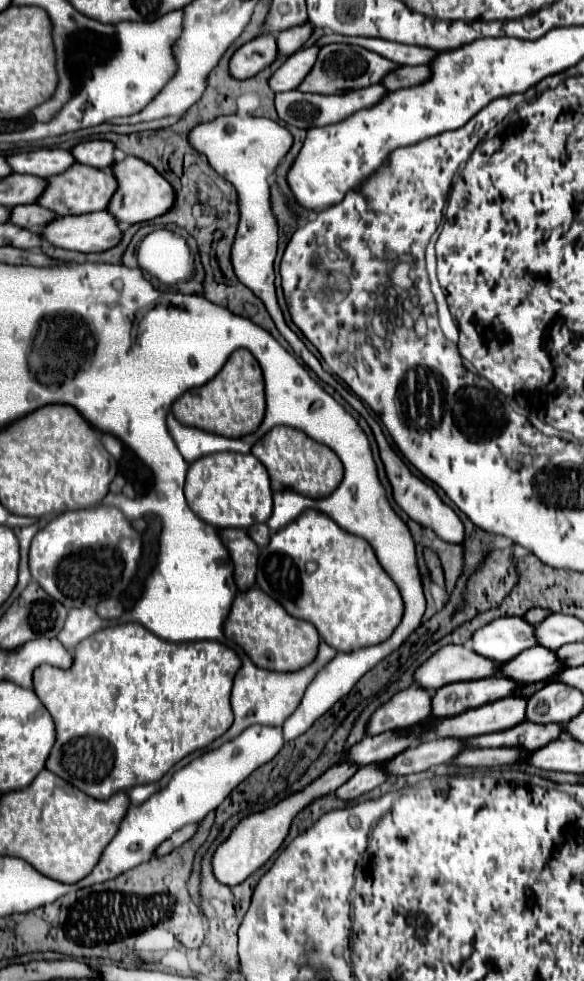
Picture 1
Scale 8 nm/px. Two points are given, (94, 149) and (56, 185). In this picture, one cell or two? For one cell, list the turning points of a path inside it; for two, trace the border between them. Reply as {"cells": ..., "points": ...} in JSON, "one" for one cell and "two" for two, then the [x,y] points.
{"cells":"two","points":[[76,161],[79,162],[79,164],[86,164],[87,166],[94,166],[95,168],[107,169],[108,167],[111,167]]}

